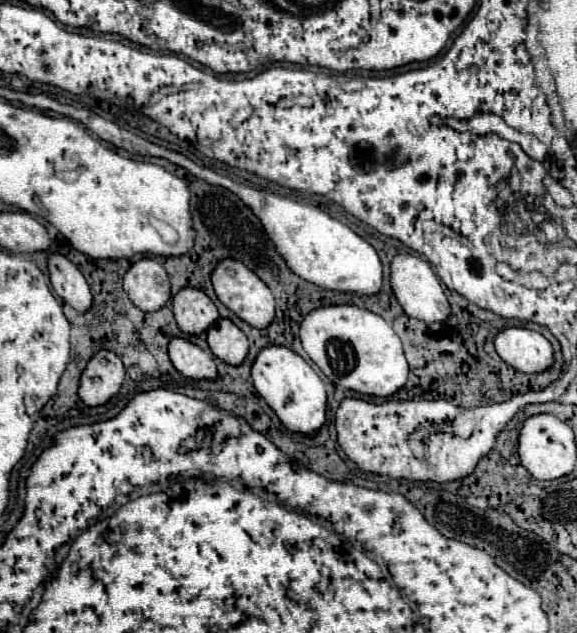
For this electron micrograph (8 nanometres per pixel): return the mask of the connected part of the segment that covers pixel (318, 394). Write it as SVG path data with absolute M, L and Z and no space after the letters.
M266 345L252 363L252 381L256 391L274 409L278 419L298 433L314 433L326 419L326 391L318 373L292 349L280 345Z

